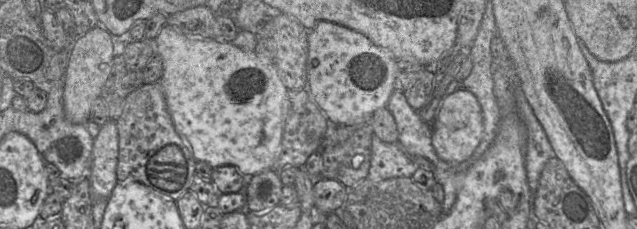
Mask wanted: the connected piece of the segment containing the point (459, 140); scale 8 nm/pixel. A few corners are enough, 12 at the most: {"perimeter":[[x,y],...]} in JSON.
{"perimeter":[[458,89],[430,125],[439,157],[471,159],[483,136],[481,105]]}

